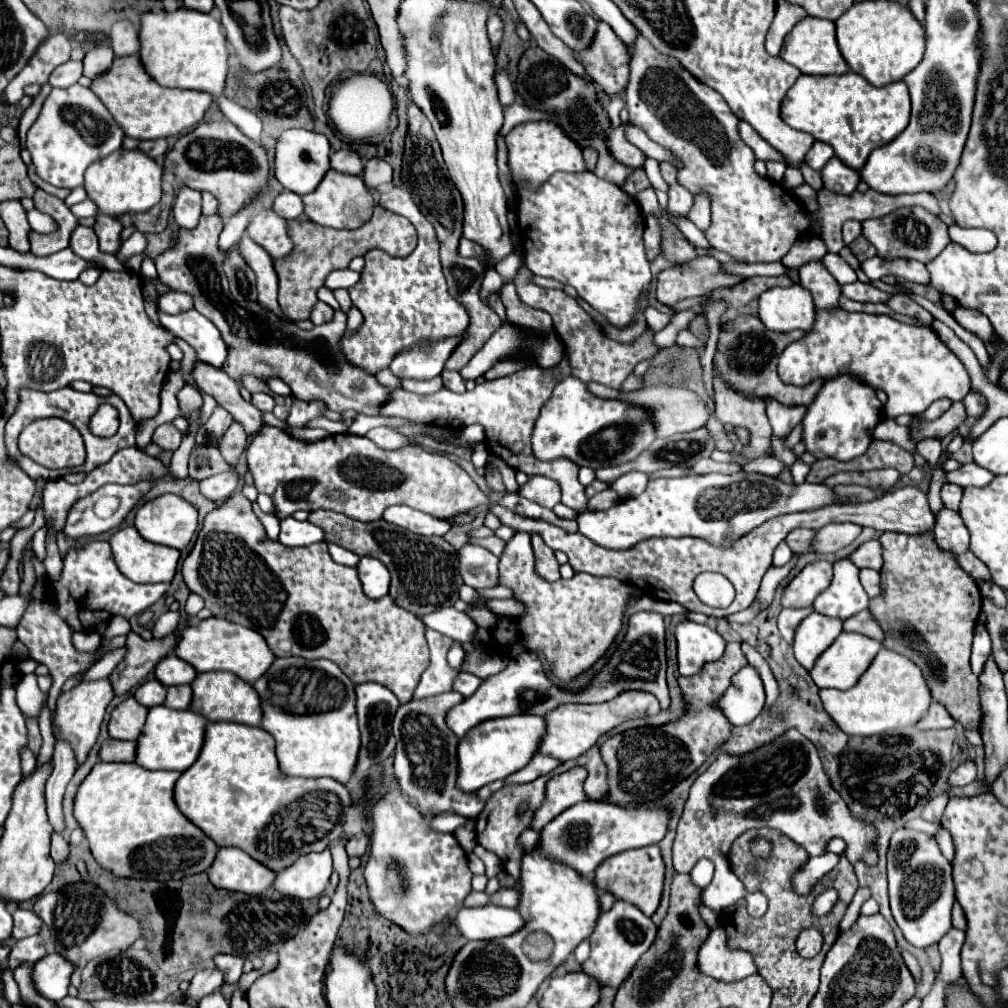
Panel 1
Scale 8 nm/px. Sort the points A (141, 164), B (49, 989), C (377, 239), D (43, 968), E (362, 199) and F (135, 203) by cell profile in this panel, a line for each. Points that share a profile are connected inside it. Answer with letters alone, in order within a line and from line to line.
A F
B D
C
E

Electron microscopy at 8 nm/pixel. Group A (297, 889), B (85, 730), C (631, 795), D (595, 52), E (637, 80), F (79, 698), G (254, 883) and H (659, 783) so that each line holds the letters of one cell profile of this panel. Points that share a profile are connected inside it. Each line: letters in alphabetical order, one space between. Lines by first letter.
A
B F
C H
D
E
G

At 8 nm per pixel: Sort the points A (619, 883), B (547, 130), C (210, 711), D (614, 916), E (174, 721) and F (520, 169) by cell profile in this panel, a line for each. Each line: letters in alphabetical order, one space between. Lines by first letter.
A
B F
C
D
E

